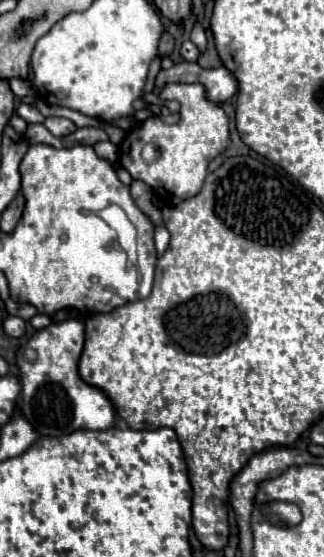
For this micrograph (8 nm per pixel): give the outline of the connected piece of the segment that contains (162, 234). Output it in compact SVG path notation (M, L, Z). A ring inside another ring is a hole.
M157 226L155 228L155 248L159 256L165 252L167 244L169 244L169 230L165 226Z

